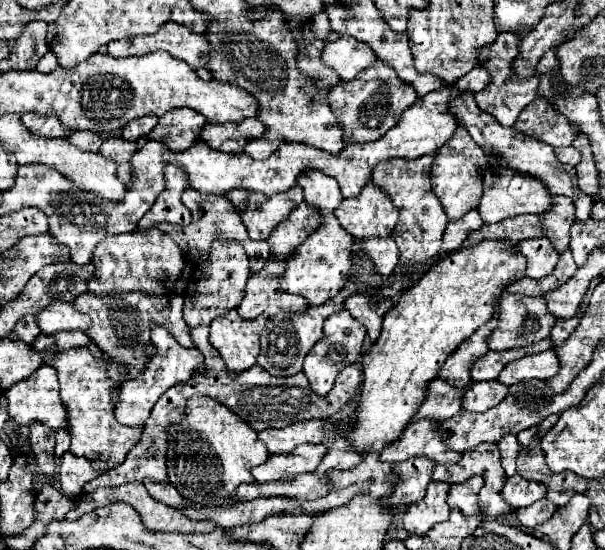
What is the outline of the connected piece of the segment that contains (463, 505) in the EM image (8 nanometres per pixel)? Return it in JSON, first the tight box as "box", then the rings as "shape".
{"box":[447,476,483,518],"shape":[[[473,476],[461,484],[453,484],[451,492],[447,494],[447,504],[451,508],[461,510],[465,516],[479,516],[483,518],[483,514],[477,508],[477,494],[483,488],[483,478],[481,476]]]}

